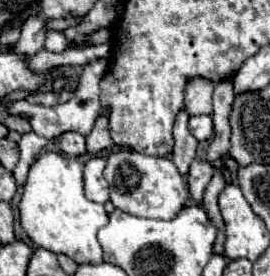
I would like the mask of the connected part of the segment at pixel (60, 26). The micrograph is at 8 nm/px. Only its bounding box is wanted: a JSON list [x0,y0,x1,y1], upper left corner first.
[47,17,83,31]

